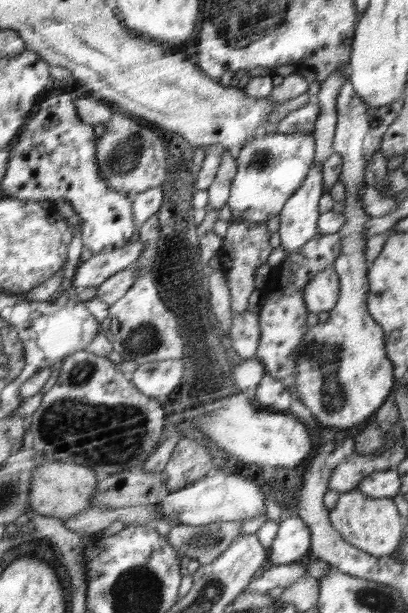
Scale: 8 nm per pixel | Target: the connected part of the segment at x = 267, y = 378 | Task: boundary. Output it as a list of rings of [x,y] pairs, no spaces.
[[[265,373],[257,388],[252,392],[257,403],[265,409],[274,411],[289,411],[292,401],[291,393],[284,386],[284,382]]]

